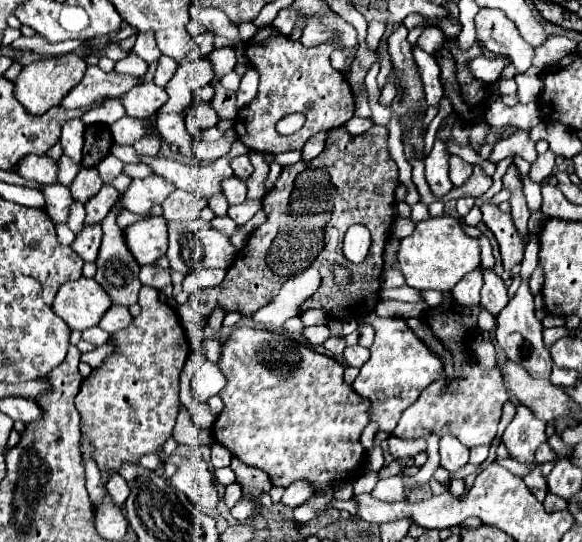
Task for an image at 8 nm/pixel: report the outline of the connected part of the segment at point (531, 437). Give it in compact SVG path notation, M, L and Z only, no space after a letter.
M517 405L517 413L503 433L509 455L521 463L533 463L535 449L547 441L545 425L547 423L539 421L525 405Z

